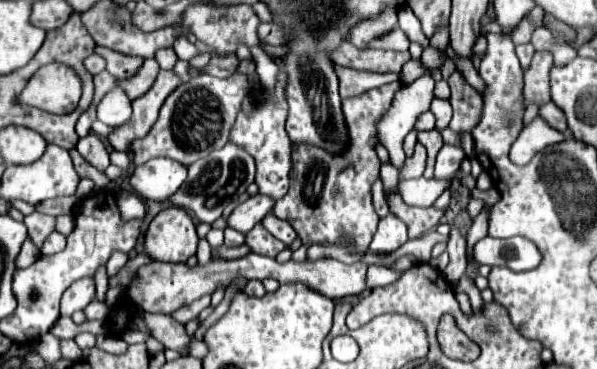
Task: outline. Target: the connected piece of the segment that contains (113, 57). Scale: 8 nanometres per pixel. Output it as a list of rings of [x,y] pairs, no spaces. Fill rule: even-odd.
[[[96,47],[94,53],[98,53],[100,57],[106,59],[106,71],[110,71],[110,75],[114,77],[120,77],[120,79],[126,79],[126,77],[132,77],[138,67],[142,65],[142,59],[138,57],[128,57],[128,55],[122,55],[118,51],[112,51],[108,47]]]

